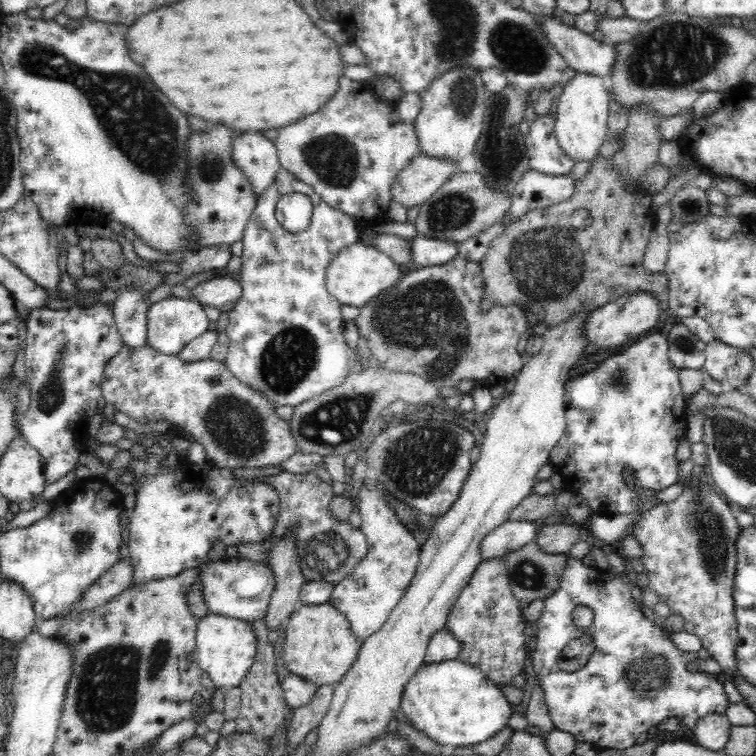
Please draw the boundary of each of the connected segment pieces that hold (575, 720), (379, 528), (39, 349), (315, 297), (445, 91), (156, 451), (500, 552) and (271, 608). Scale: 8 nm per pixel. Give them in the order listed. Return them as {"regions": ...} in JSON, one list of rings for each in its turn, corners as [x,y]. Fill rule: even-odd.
{"regions":[[[[567,556],[567,565],[560,579],[560,588],[544,601],[542,618],[538,620],[539,633],[536,650],[527,662],[530,673],[536,676],[541,687],[544,702],[556,730],[562,730],[575,738],[576,743],[588,743],[597,752],[606,750],[622,751],[636,745],[637,738],[650,726],[676,716],[684,719],[685,726],[692,729],[694,722],[706,714],[723,714],[729,701],[722,680],[708,672],[688,670],[688,662],[701,659],[698,653],[688,654],[678,650],[666,634],[645,618],[631,595],[631,589],[616,578],[614,572],[594,569],[584,565],[582,560]],[[577,606],[586,606],[594,611],[594,622],[589,629],[574,626],[572,611]],[[588,636],[595,645],[591,659],[575,674],[566,674],[558,666],[558,658],[568,642]]],[[[369,475],[357,497],[361,517],[360,529],[366,537],[368,550],[354,567],[352,574],[333,585],[327,600],[328,605],[346,618],[353,637],[361,646],[372,634],[378,633],[403,598],[414,578],[422,543],[398,521],[388,501],[382,499],[382,486],[376,486],[377,483],[378,481]]],[[[96,303],[92,307],[61,310],[40,307],[31,311],[26,327],[25,371],[30,383],[31,404],[21,417],[17,429],[19,436],[24,437],[40,453],[46,486],[76,469],[80,457],[85,455],[88,419],[95,414],[100,398],[100,378],[104,366],[124,344],[110,304]]],[[[284,168],[269,187],[264,196],[257,200],[241,238],[243,253],[239,283],[243,293],[228,313],[229,325],[225,333],[229,344],[224,363],[240,382],[263,395],[275,407],[296,407],[326,390],[340,386],[348,375],[358,369],[355,351],[348,347],[342,335],[345,321],[340,314],[341,304],[326,291],[324,281],[330,258],[342,248],[356,243],[361,227],[352,217],[323,202],[311,186],[305,185]],[[294,192],[304,194],[313,205],[311,223],[306,230],[296,234],[282,228],[275,217],[280,198]]],[[[470,67],[452,69],[435,78],[431,85],[420,93],[421,107],[413,123],[421,153],[429,158],[448,160],[455,166],[460,166],[464,159],[474,154],[484,130],[487,93],[481,75]]],[[[154,444],[145,449],[148,452],[146,470],[136,484],[136,506],[130,513],[128,524],[128,561],[132,565],[132,580],[128,589],[163,578],[172,578],[184,570],[200,566],[206,562],[208,550],[216,540],[228,546],[238,542],[260,542],[266,540],[266,534],[272,532],[281,502],[279,494],[270,483],[235,480],[229,468],[218,468],[210,461],[200,467],[183,459],[181,468],[166,471],[160,462],[170,454],[170,447],[166,449],[160,447],[160,444]]],[[[514,519],[506,521],[484,537],[481,546],[483,560],[498,556],[504,557],[509,552],[534,541],[537,537],[537,528],[538,522]]],[[[287,538],[277,540],[269,552],[271,570],[274,577],[274,590],[268,600],[263,622],[268,631],[279,631],[287,624],[290,616],[300,605],[298,594],[306,582],[296,557],[294,541]]]]}

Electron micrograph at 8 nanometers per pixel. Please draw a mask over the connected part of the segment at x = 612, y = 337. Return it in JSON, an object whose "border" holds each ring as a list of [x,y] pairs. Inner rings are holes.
{"border":[[[628,293],[618,297],[614,302],[602,305],[590,311],[588,318],[584,318],[584,341],[594,345],[597,349],[610,349],[623,346],[630,339],[642,337],[645,333],[658,324],[658,301],[654,295],[648,293]]]}

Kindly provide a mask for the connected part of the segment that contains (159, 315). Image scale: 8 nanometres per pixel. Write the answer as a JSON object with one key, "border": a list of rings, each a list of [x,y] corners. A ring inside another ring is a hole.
{"border":[[[170,296],[148,307],[146,312],[146,344],[165,355],[179,355],[192,340],[213,328],[198,301],[189,301]]]}

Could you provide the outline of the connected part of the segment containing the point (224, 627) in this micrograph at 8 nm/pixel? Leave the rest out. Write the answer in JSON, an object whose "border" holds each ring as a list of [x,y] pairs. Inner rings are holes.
{"border":[[[209,613],[197,622],[196,661],[203,674],[208,675],[214,686],[226,691],[239,687],[252,666],[257,647],[250,622]]]}

